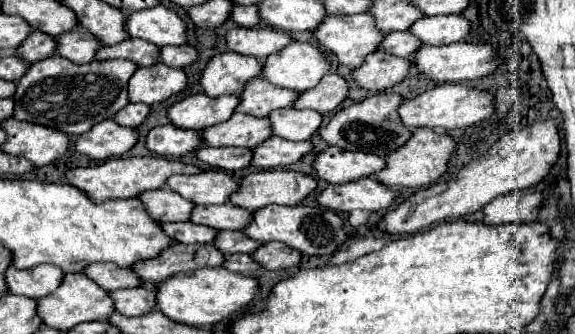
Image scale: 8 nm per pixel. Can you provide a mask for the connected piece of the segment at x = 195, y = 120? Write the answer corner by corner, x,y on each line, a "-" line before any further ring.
194,94
182,98
180,102
174,102
168,108
168,120
178,128
198,132
202,128
228,120
236,104
238,104
236,96
206,98
204,94

